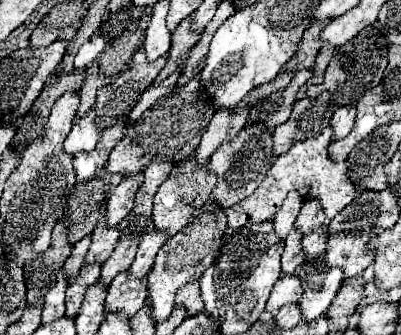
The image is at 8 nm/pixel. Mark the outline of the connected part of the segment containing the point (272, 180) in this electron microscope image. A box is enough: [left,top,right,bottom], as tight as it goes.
[226,127,362,237]

